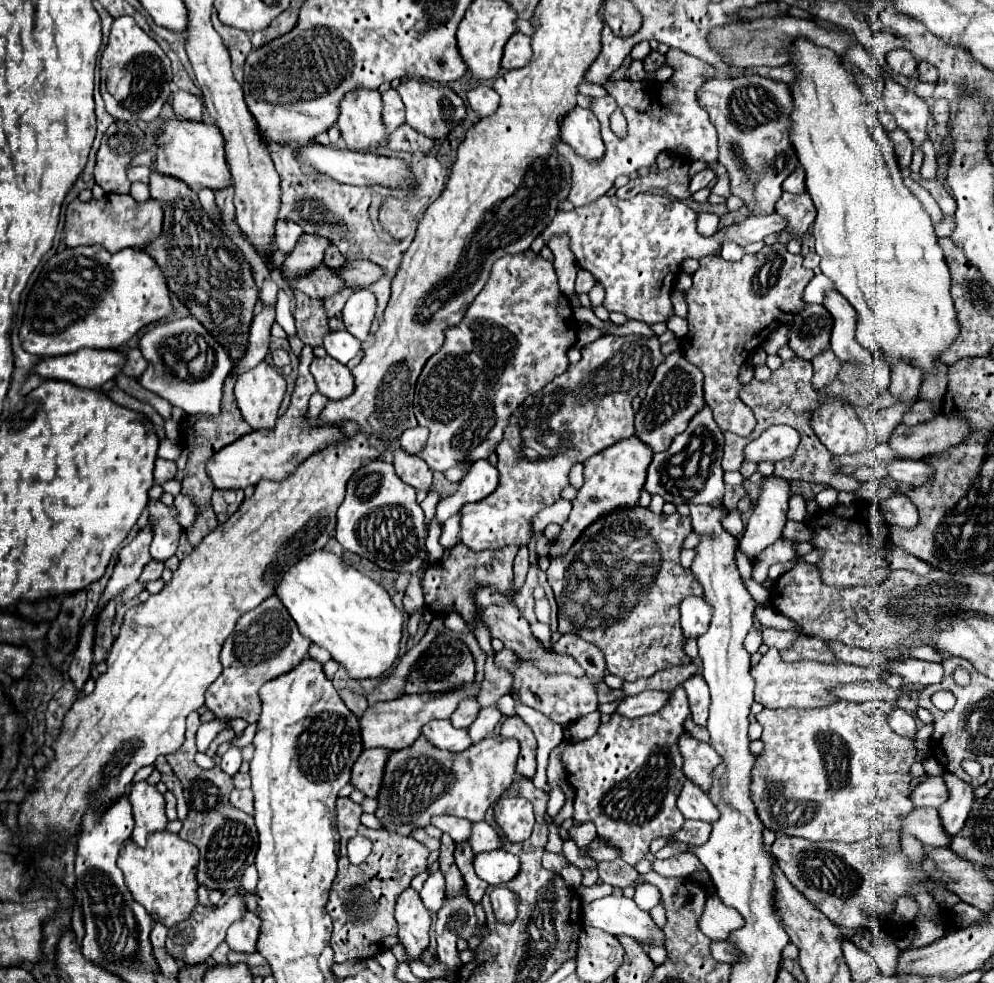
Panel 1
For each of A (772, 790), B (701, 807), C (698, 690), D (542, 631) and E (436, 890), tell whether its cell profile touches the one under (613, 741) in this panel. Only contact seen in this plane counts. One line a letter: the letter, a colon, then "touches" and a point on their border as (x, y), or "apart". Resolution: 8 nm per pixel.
A: apart
B: touches (677, 798)
C: touches (687, 697)
D: apart
E: apart

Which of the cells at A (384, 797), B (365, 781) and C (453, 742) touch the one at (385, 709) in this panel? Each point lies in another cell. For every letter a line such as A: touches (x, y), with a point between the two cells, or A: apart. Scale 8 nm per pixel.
A: touches (407, 746)
B: touches (378, 746)
C: touches (430, 721)

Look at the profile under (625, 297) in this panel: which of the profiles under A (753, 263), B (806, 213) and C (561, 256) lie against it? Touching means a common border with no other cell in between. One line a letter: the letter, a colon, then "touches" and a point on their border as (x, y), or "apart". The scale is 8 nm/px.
A: touches (706, 255)
B: touches (782, 218)
C: touches (568, 246)

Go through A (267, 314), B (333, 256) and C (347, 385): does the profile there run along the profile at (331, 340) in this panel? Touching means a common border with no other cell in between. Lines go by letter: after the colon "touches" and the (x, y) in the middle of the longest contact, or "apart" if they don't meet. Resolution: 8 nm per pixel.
A: apart
B: apart
C: touches (336, 359)

